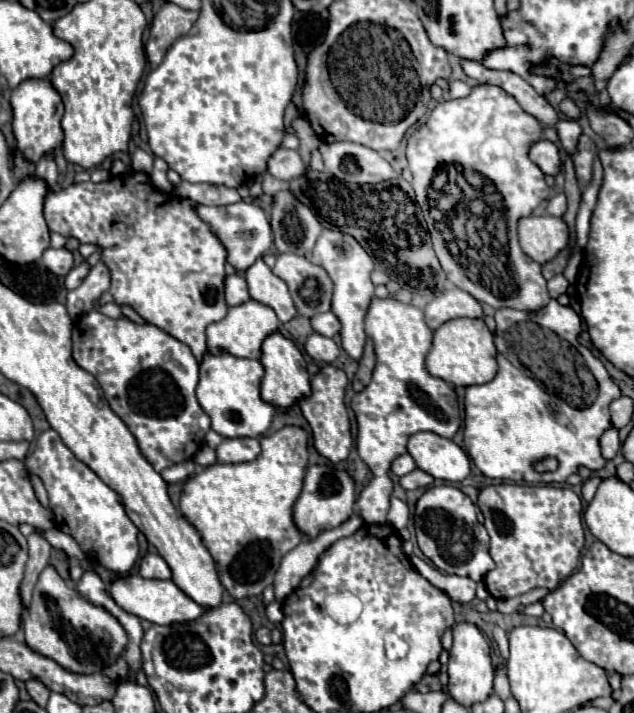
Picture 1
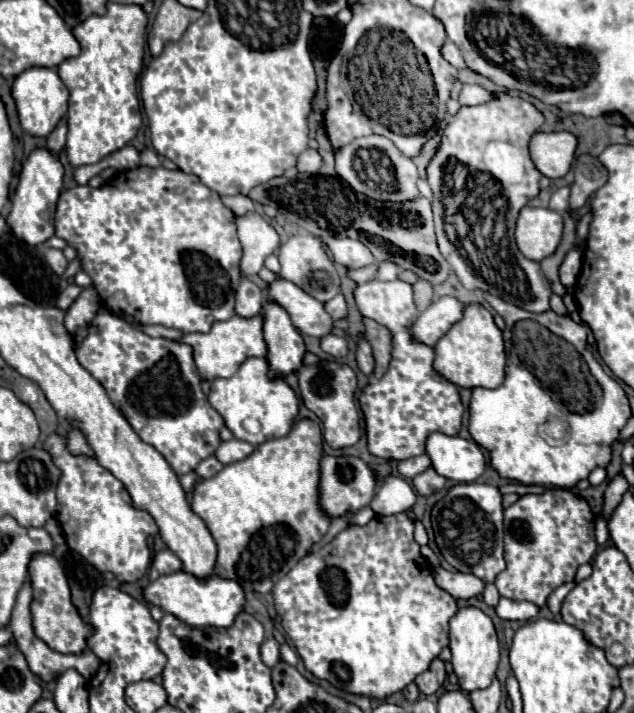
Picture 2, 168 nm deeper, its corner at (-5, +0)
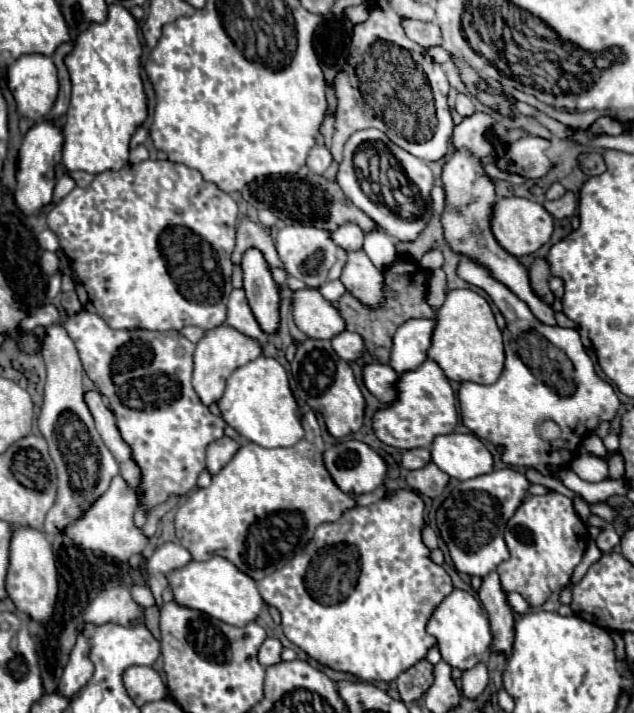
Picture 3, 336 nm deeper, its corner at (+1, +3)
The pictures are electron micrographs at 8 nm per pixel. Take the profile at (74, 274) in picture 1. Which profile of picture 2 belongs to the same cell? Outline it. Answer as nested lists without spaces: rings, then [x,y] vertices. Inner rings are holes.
[[[68,284],[68,286],[60,292],[60,296],[58,296],[58,300],[56,300],[56,306],[62,308],[62,310],[66,310],[66,308],[78,298],[80,292],[82,292],[82,288],[80,288],[78,284]]]

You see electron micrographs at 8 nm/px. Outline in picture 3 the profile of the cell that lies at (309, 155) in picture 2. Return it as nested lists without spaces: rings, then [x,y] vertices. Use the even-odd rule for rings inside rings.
[[[314,145],[310,149],[310,155],[308,155],[310,171],[322,175],[328,169],[330,163],[332,163],[332,153],[330,153],[330,149],[326,145]]]

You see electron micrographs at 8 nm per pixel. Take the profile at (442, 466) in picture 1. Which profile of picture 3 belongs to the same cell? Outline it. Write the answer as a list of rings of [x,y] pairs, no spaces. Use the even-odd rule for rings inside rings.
[[[438,435],[430,447],[432,461],[450,477],[466,481],[494,469],[494,457],[476,435]]]

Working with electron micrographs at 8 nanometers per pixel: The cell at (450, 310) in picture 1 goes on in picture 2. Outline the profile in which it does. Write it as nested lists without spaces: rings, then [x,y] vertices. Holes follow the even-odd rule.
[[[442,296],[432,302],[414,322],[412,334],[418,342],[434,346],[440,336],[444,336],[452,324],[464,316],[464,304],[454,296]]]

